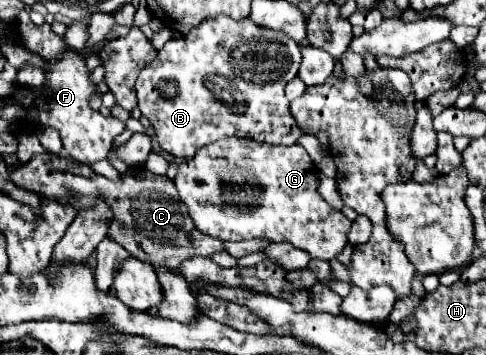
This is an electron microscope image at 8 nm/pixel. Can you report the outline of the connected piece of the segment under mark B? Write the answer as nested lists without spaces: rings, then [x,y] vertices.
[[[219,16],[205,20],[187,36],[171,38],[157,52],[157,58],[141,70],[135,84],[139,110],[155,128],[161,148],[177,158],[191,158],[205,144],[217,142],[225,136],[249,136],[269,144],[291,146],[305,132],[301,132],[289,116],[289,100],[285,100],[283,88],[293,76],[297,76],[299,64],[299,44],[281,32],[257,28],[257,24],[247,18],[231,20],[227,16]]]

